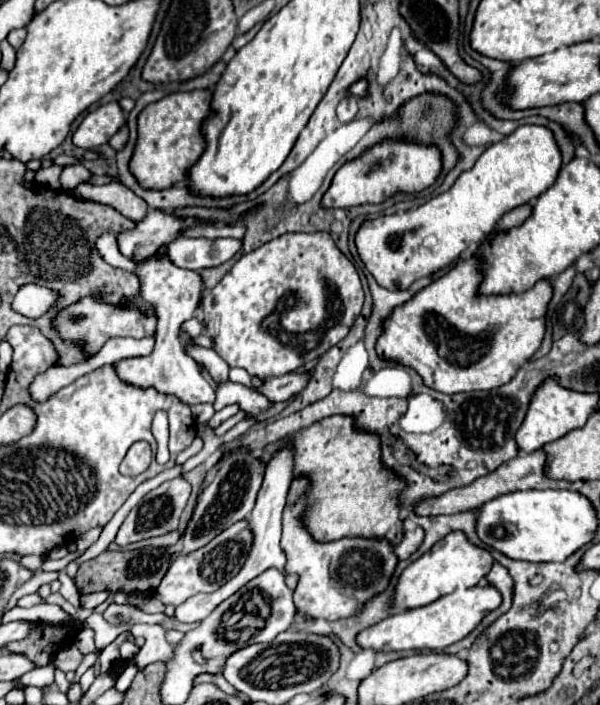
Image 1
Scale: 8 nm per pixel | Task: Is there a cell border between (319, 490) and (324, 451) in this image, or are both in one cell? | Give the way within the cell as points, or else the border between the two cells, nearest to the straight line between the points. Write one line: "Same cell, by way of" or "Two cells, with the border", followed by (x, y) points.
Same cell, by way of (320, 471)

